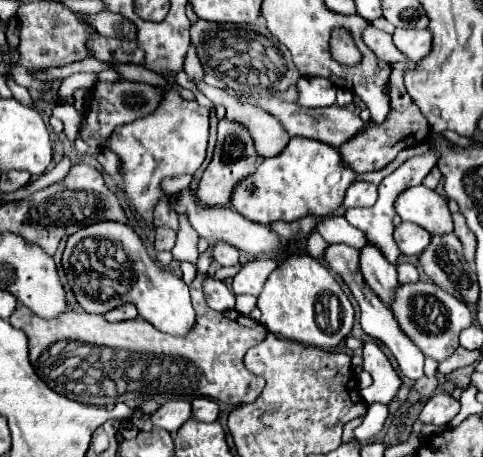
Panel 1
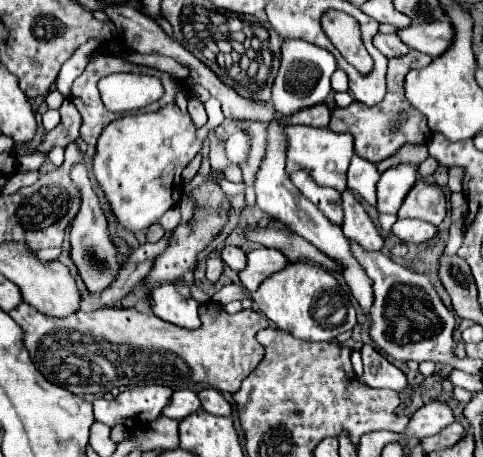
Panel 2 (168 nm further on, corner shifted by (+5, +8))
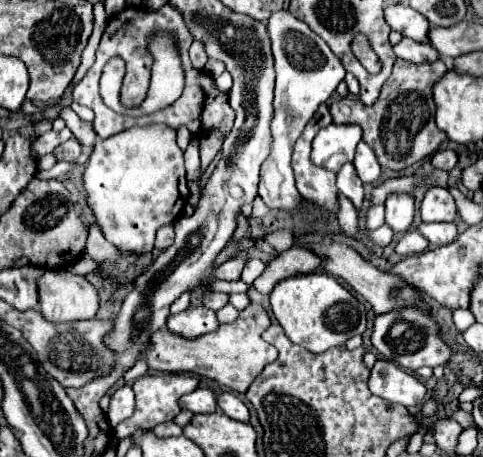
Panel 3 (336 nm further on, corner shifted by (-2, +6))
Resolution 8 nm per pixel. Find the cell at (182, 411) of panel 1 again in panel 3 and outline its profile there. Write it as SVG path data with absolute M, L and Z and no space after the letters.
M196 388L194 392L184 394L184 398L180 398L180 408L190 410L194 414L210 414L218 410L218 404L216 404L212 390Z

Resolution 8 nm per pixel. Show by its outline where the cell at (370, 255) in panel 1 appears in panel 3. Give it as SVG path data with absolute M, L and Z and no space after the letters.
M344 164L340 174L338 174L338 182L336 182L340 194L344 194L356 210L362 208L362 200L364 200L364 188L362 188L362 182L360 178L356 176L356 170L352 164Z

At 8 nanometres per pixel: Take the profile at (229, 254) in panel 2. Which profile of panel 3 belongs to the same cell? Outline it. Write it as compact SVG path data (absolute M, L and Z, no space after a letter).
M248 258L246 266L242 270L242 280L246 284L252 284L262 274L262 270L264 270L264 262L260 258Z

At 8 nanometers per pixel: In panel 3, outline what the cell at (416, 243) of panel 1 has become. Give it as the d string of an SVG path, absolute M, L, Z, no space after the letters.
M418 224L416 230L432 244L432 246L444 246L450 244L456 236L456 226L450 224Z

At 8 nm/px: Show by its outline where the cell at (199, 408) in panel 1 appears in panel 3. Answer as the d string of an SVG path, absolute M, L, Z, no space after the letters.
M222 392L222 394L218 396L218 408L220 408L226 416L230 416L232 420L248 422L248 418L250 418L246 404L244 404L236 394L230 394L230 392Z

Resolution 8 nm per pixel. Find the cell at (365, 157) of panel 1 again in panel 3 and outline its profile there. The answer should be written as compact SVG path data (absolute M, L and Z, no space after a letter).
M396 60L392 66L392 76L382 86L382 94L372 106L364 106L356 96L346 96L330 104L330 114L336 124L358 124L364 130L364 142L372 146L382 168L402 170L426 156L434 154L446 134L434 124L434 102L432 84L446 72L442 60L414 64L408 60Z

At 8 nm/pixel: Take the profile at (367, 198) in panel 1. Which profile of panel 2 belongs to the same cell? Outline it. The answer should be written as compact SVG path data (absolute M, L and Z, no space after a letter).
M353 156L347 170L347 186L357 196L367 200L371 206L376 206L376 185L379 182L379 170L373 162L361 160L361 156Z

